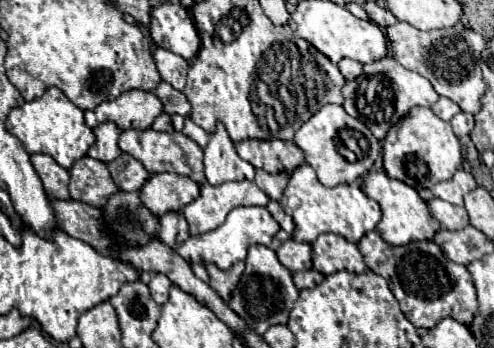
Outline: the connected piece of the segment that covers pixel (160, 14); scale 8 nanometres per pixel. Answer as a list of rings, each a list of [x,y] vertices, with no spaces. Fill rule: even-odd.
[[[162,3],[152,9],[150,35],[158,47],[168,49],[184,59],[192,59],[200,49],[200,37],[186,9],[178,3]]]

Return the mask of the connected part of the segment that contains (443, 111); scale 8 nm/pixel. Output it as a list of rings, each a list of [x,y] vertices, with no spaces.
[[[440,97],[440,99],[432,105],[432,111],[434,111],[440,119],[450,121],[450,119],[460,111],[460,107],[458,107],[454,101],[450,101],[450,99],[446,99],[446,97]]]

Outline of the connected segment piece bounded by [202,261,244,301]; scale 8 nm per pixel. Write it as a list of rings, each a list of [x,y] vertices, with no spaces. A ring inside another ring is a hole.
[[[202,263],[210,275],[210,287],[224,299],[228,301],[230,299],[230,293],[234,291],[234,287],[238,285],[240,281],[240,275],[244,271],[244,263],[236,263],[228,269],[218,269],[214,263]]]

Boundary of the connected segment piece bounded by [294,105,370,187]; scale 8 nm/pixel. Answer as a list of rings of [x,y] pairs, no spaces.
[[[324,105],[316,115],[312,115],[294,135],[294,143],[306,153],[306,163],[312,165],[318,173],[318,179],[322,185],[326,187],[334,187],[340,183],[354,183],[358,177],[362,177],[364,173],[368,173],[368,165],[370,165],[370,155],[356,159],[356,161],[348,161],[344,155],[338,153],[334,139],[338,137],[338,133],[342,129],[358,129],[364,131],[364,135],[368,133],[368,129],[354,117],[350,117],[342,105]]]

